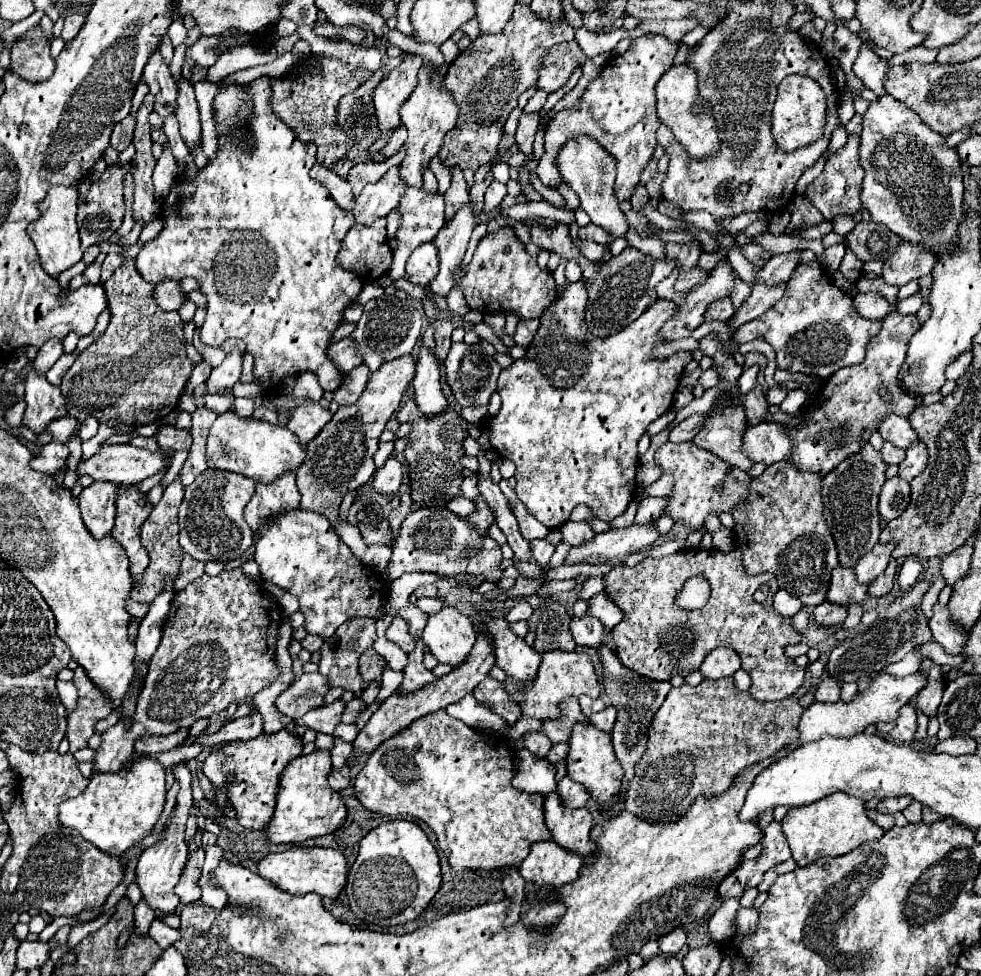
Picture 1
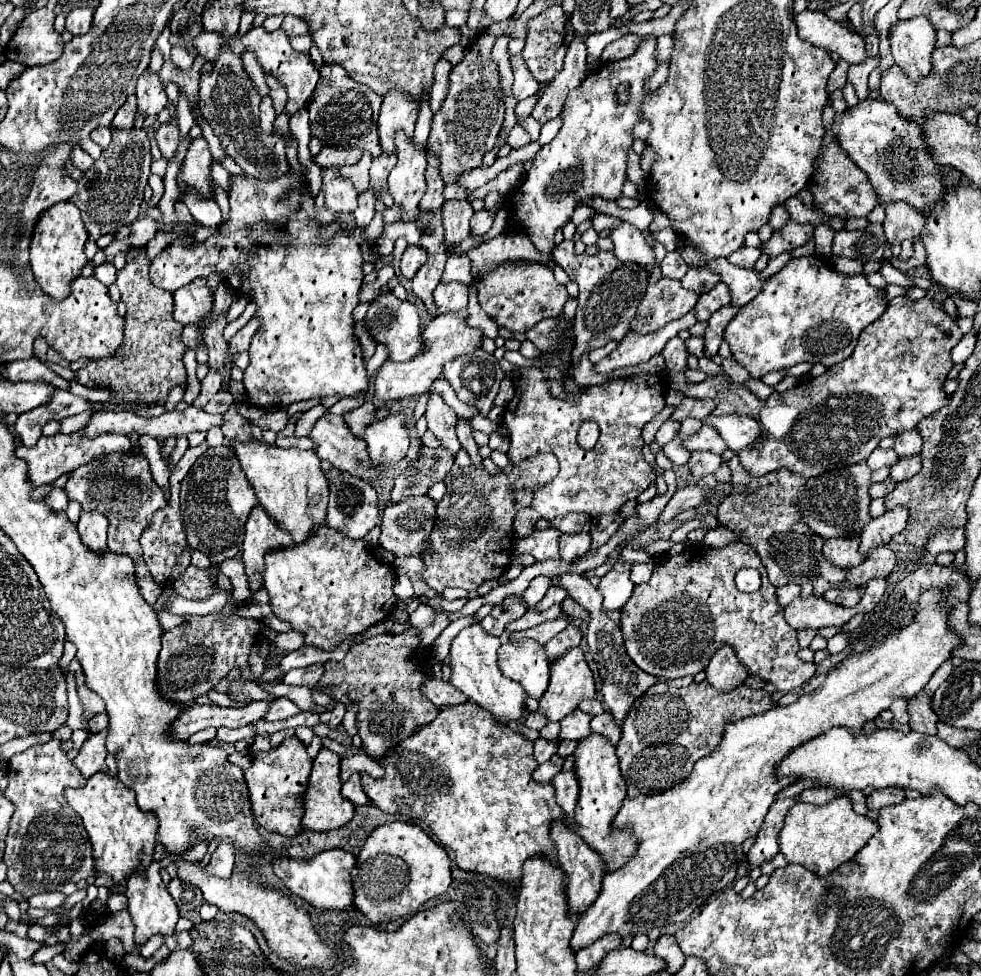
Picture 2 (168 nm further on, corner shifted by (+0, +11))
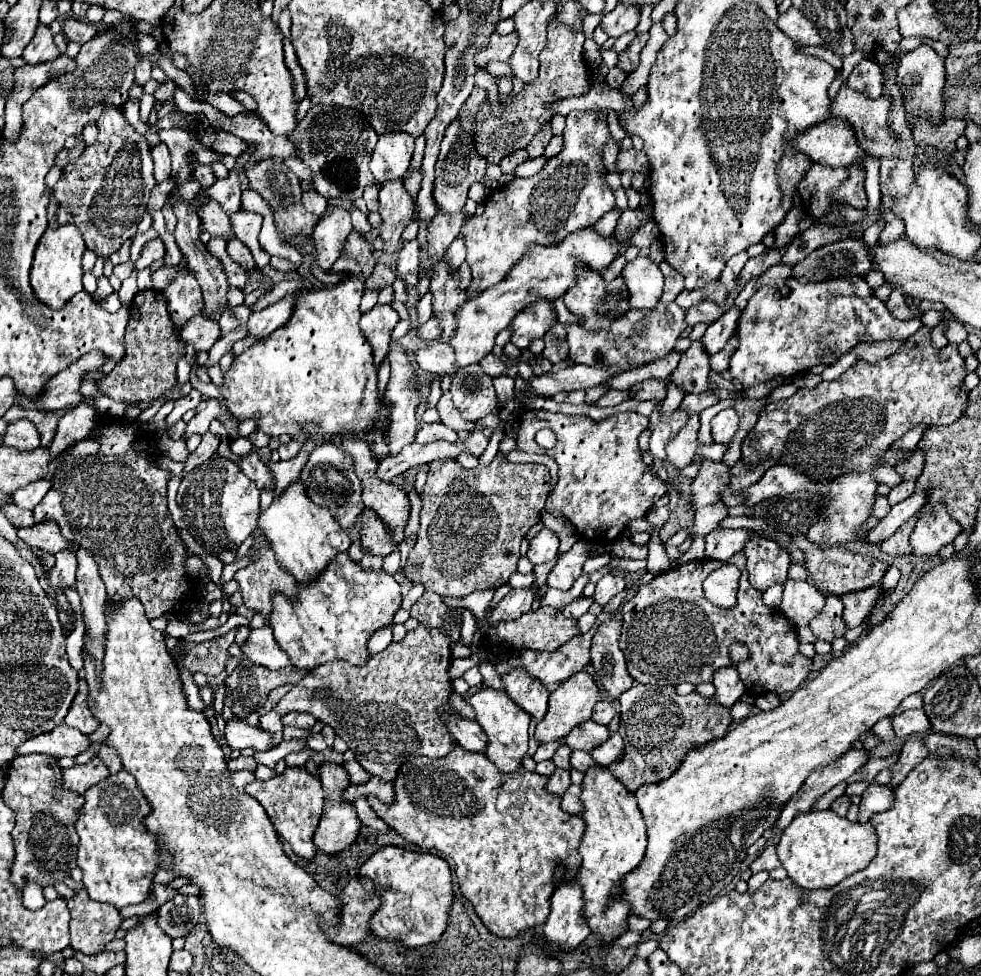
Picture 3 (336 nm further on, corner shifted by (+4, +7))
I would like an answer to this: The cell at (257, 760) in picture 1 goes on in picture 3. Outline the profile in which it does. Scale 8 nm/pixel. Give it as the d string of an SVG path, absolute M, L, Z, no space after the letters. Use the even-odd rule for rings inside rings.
M285 767L285 771L281 775L275 775L267 781L255 779L253 783L249 783L245 787L245 791L265 807L265 811L275 827L277 837L291 843L293 853L297 857L311 859L315 855L317 847L313 843L313 833L315 833L315 825L319 823L319 817L323 813L321 811L323 791L321 791L317 777L313 777L311 773L307 773L305 769L299 769L299 767Z

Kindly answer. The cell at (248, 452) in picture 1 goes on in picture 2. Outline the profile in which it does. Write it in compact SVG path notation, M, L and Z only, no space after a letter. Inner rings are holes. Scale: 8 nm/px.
M251 441L251 443L231 443L235 455L239 457L243 471L247 473L247 479L253 483L259 505L263 507L263 511L269 517L275 517L275 523L287 531L293 541L299 545L303 543L315 527L323 525L327 521L327 495L329 495L329 485L327 479L319 467L319 457L315 457L313 451L301 451L301 449L279 449L275 445L271 447L263 447L259 441Z

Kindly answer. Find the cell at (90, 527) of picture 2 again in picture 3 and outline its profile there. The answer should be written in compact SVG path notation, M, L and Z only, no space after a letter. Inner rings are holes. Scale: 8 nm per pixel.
M79 547L77 549L77 593L81 595L81 607L83 607L83 621L85 621L85 647L89 653L95 653L95 657L103 657L103 633L107 629L105 617L103 617L103 603L107 601L105 583L99 575L99 567L95 563L95 555Z

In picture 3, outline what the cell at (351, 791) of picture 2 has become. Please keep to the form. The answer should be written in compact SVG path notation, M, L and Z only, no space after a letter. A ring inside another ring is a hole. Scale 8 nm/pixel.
M357 797L353 805L355 805L357 815L359 815L359 819L361 819L363 825L367 825L371 829L377 829L377 831L387 831L387 825L375 815L375 811L369 807L369 803L367 803L365 797Z

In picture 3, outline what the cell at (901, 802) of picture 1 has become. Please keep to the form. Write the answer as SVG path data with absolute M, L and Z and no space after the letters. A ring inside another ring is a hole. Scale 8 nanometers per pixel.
M871 783L865 793L861 795L861 805L859 805L859 823L869 821L875 813L887 811L893 807L893 789L887 785L879 785L879 783Z

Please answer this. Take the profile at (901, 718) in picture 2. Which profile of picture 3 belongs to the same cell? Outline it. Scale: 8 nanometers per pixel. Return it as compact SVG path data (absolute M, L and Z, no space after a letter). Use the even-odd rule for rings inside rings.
M907 709L901 715L891 715L891 725L897 737L909 737L909 735L925 735L931 725L923 709Z

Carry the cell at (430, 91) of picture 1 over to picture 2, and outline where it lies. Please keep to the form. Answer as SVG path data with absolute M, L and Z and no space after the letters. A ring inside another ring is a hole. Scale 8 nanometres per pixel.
M399 133L395 139L397 165L389 173L389 193L395 199L395 205L407 213L403 221L411 221L415 211L419 211L417 203L425 193L425 149L415 149L413 141L407 141L405 133Z

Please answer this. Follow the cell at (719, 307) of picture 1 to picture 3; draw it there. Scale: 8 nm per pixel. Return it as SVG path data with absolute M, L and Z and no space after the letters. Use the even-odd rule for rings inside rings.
M703 299L697 305L693 305L691 309L687 309L687 323L689 325L697 325L697 323L711 323L715 319L719 319L723 315L723 307L719 307L717 303Z

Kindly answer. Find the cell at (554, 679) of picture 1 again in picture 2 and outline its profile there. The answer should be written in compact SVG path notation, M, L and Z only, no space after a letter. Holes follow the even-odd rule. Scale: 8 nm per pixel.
M573 647L551 665L551 683L539 701L539 713L557 723L583 699L595 699L595 681L581 647Z

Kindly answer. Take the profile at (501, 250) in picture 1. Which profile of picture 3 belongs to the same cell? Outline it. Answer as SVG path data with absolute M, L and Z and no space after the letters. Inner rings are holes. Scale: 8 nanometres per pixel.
M541 297L527 305L523 311L515 315L511 321L511 343L519 349L527 349L529 343L537 337L543 337L549 327L557 321L557 309L553 307L553 301L547 297Z

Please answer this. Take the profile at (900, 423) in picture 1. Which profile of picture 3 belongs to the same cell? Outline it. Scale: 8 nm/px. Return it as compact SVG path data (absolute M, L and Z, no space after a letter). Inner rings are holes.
M915 449L907 459L899 461L895 465L895 471L901 475L901 479L911 479L911 477L919 477L921 469L923 469L923 451Z

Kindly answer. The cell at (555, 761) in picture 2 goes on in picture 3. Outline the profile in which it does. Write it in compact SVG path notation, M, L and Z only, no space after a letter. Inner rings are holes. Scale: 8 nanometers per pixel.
M555 767L555 773L549 777L547 781L547 791L549 793L555 793L555 795L563 795L567 791L567 785L569 785L569 771L561 769L561 767Z

